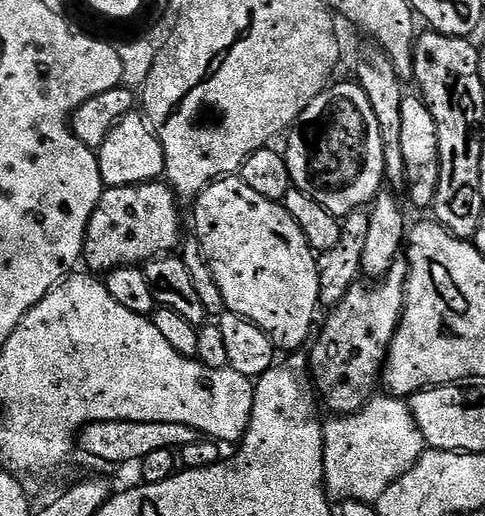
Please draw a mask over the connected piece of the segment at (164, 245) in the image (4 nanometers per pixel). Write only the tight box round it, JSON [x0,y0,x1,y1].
[82,180,181,272]

